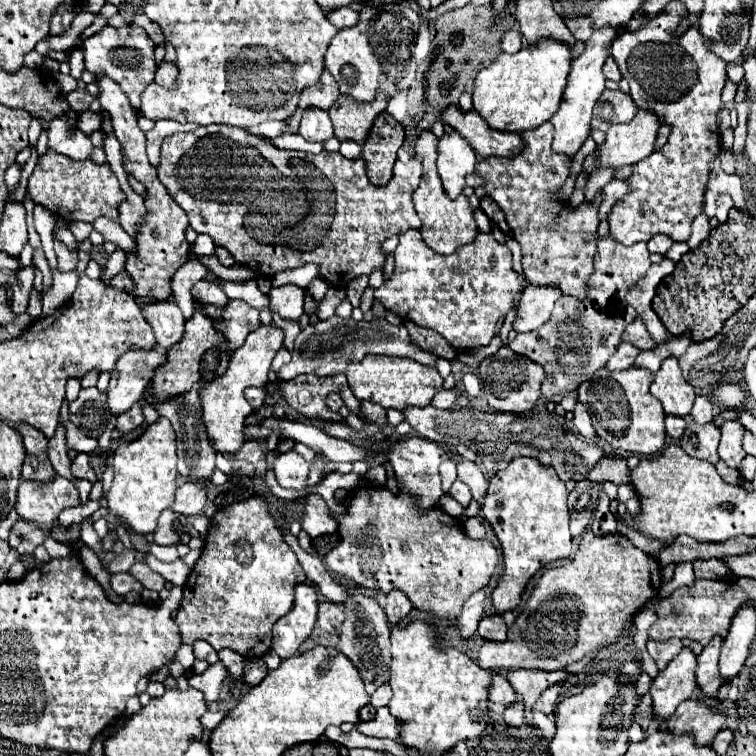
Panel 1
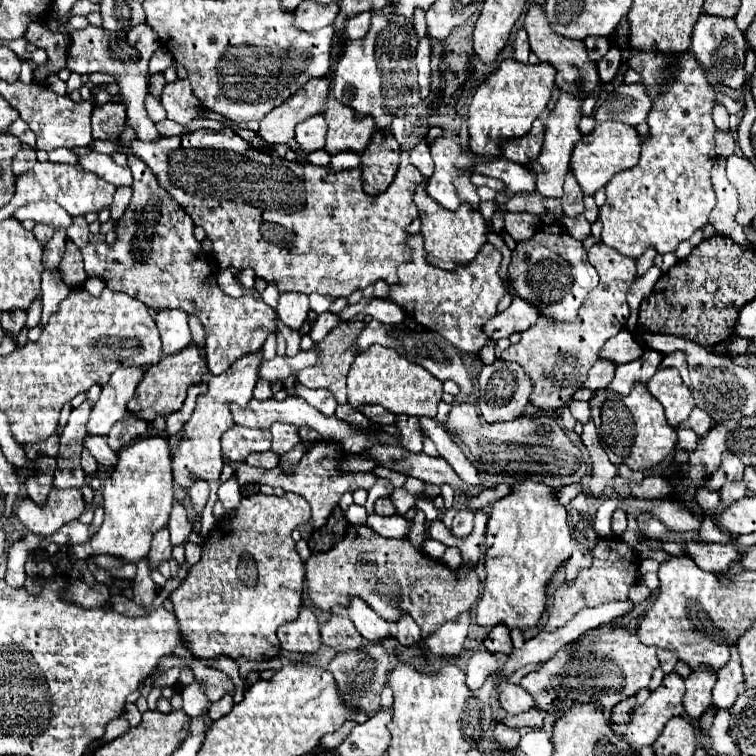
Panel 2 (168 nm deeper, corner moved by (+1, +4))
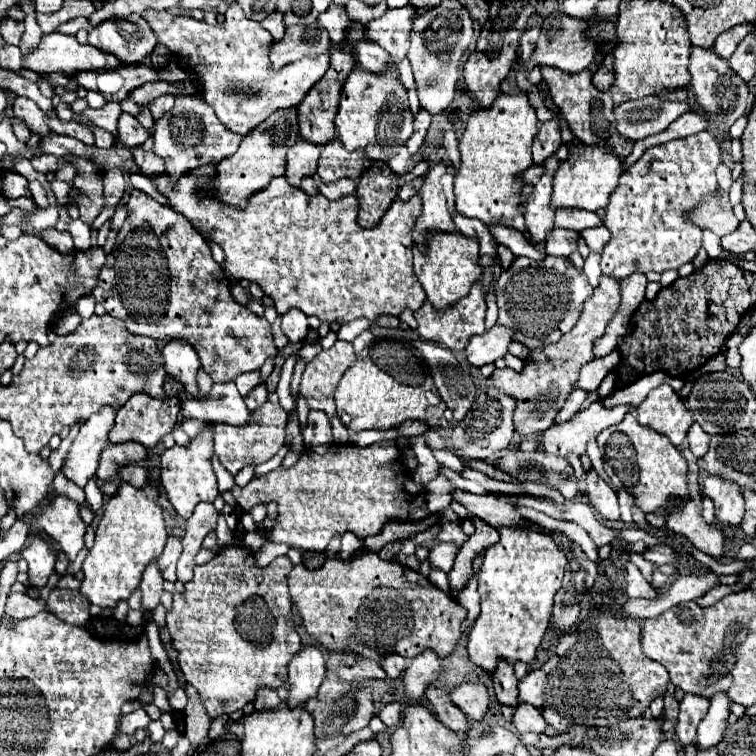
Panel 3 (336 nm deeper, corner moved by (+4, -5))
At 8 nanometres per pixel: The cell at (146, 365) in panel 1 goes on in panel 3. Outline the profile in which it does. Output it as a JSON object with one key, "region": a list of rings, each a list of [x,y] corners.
{"region":[[[104,405],[82,425],[78,437],[74,439],[62,471],[78,487],[84,487],[86,481],[96,475],[100,453],[108,443],[108,433],[114,427],[114,417],[116,409],[112,405]]]}

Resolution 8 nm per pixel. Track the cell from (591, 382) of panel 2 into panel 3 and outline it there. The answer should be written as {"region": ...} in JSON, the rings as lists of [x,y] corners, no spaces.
{"region":[[[574,389],[572,391],[572,395],[568,395],[568,399],[566,399],[566,403],[564,403],[564,407],[560,409],[560,415],[556,417],[556,423],[564,423],[564,421],[568,421],[568,419],[572,419],[582,407],[584,407],[584,403],[586,403],[586,399],[588,399],[588,391],[584,391],[584,389]]]}

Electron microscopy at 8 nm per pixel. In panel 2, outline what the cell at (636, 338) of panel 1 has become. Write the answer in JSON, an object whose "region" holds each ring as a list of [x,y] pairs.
{"region":[[[621,330],[615,338],[611,338],[603,346],[603,350],[599,350],[601,360],[609,360],[609,362],[617,362],[617,364],[637,360],[637,358],[641,358],[641,354],[643,354],[643,350],[635,342],[635,338],[631,336],[629,330]]]}

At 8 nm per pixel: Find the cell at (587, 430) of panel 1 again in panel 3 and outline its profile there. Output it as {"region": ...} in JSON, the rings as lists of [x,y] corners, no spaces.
{"region":[[[588,469],[586,477],[586,497],[588,503],[604,517],[604,519],[620,519],[616,491],[598,475],[596,469]]]}

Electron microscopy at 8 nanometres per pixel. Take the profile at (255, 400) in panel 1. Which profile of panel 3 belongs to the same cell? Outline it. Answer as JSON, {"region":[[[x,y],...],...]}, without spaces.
{"region":[[[260,385],[260,387],[252,389],[252,391],[248,393],[248,397],[246,397],[246,405],[248,405],[248,409],[250,409],[250,411],[258,409],[258,407],[260,407],[260,405],[264,405],[266,401],[268,401],[266,385]]]}

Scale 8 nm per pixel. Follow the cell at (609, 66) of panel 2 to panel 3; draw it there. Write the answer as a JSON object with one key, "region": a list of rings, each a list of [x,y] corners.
{"region":[[[606,55],[604,63],[594,73],[594,85],[600,91],[610,91],[614,83],[614,55]]]}

